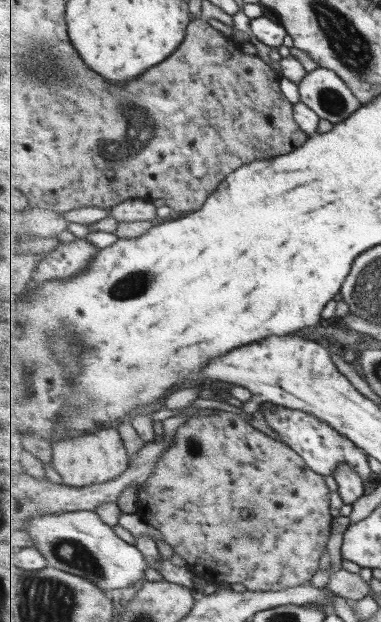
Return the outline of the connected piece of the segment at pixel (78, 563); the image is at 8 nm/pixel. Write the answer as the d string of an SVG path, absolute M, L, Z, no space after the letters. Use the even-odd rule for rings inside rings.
M80 510L34 516L24 530L34 537L34 546L44 553L50 567L92 580L106 592L118 588L134 590L146 581L148 562L144 554L135 544L122 540L112 525L106 524L96 511Z

